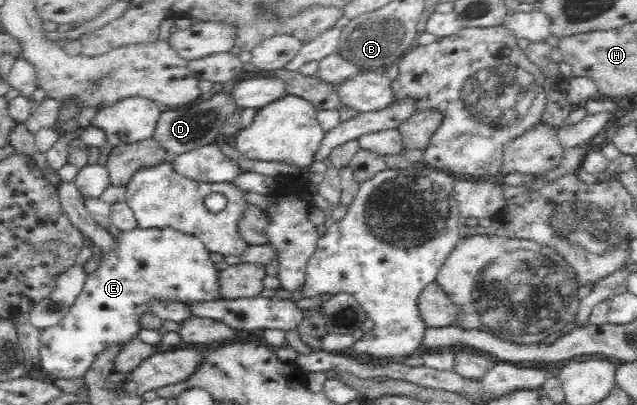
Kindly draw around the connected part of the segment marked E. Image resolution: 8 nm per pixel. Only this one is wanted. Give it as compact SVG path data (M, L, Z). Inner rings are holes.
M170 227L166 229L158 228L134 228L128 232L121 232L118 238L114 237L114 249L108 249L108 251L102 251L102 263L98 267L98 271L90 273L86 277L86 282L83 284L82 292L79 293L79 297L75 300L74 305L70 307L70 310L66 315L60 320L60 323L54 324L52 327L47 327L41 330L39 335L39 360L40 360L40 370L42 374L50 376L52 379L83 379L86 375L86 371L89 371L90 367L94 362L97 361L97 357L104 353L110 347L116 345L118 347L124 346L134 338L137 338L138 331L142 329L140 326L140 317L151 311L151 306L154 302L176 302L184 303L202 303L202 302L213 302L214 300L221 299L222 287L221 280L218 280L220 272L214 267L214 263L210 259L210 253L206 250L206 247L192 235L184 234L180 231L175 231Z

